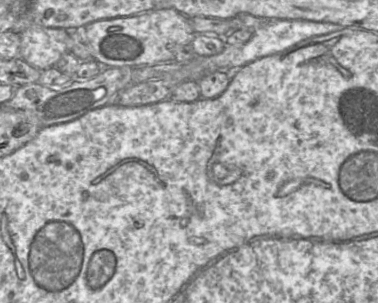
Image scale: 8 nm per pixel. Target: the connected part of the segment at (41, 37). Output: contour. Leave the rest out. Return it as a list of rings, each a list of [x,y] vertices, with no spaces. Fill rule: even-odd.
[[[31,26],[19,32],[20,56],[28,64],[45,70],[55,67],[67,50],[68,30]]]

